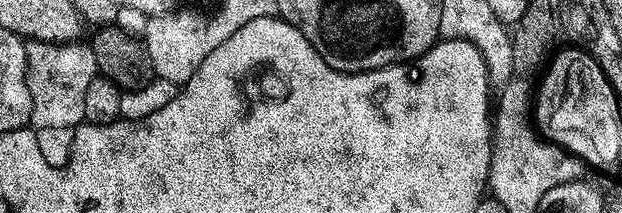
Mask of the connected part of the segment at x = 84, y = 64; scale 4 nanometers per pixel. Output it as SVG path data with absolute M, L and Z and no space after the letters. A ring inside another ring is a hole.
M26 40L26 81L32 94L33 127L67 128L73 130L86 120L84 100L88 86L99 75L93 47L89 43L65 42L54 44L48 40Z

